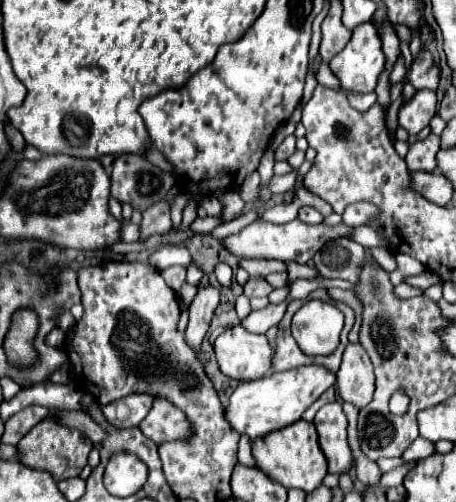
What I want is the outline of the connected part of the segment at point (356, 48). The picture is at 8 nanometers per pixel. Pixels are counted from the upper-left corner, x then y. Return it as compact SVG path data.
M364 23L352 31L352 39L330 63L330 69L344 89L368 93L376 89L378 77L386 67L382 41L372 23Z

